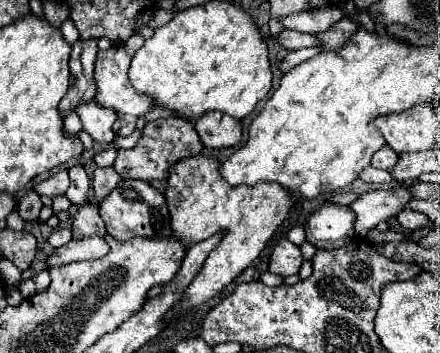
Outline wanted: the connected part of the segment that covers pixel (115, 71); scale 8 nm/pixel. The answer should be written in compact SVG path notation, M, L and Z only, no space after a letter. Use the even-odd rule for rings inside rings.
M123 42L113 44L109 50L101 50L95 60L95 82L97 104L115 110L117 114L143 116L151 108L151 100L133 90L127 70L131 56Z

